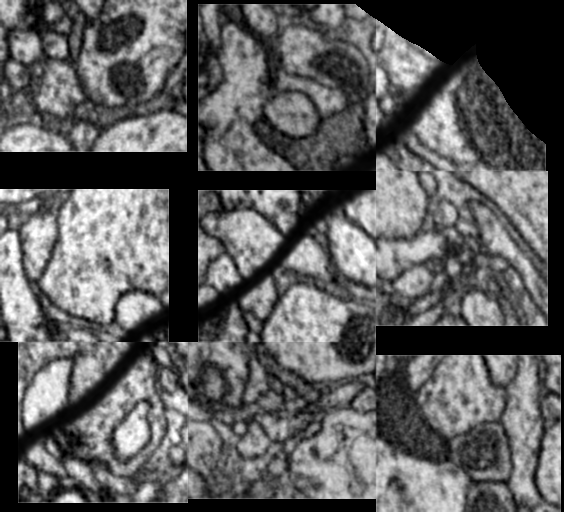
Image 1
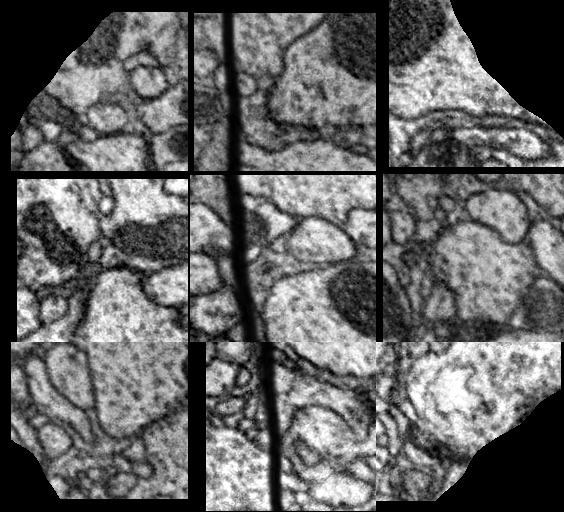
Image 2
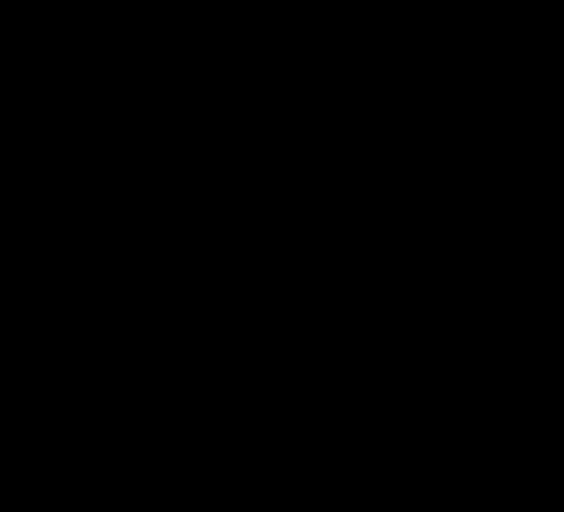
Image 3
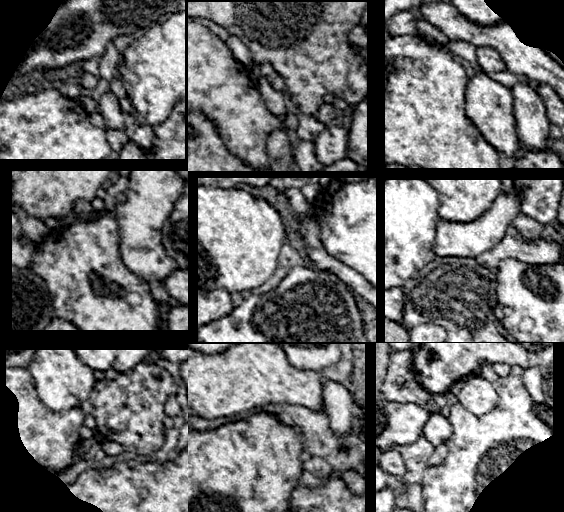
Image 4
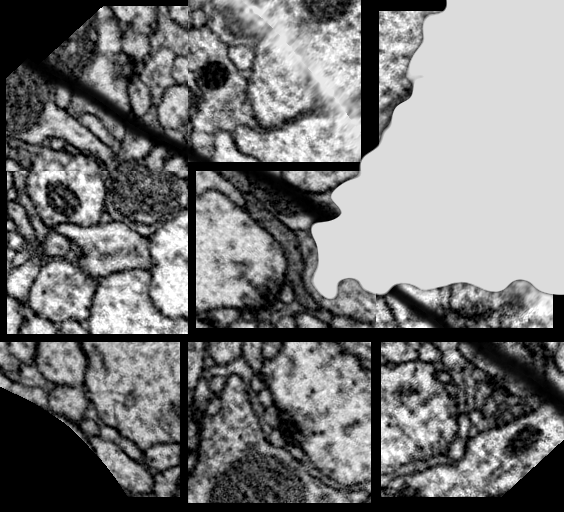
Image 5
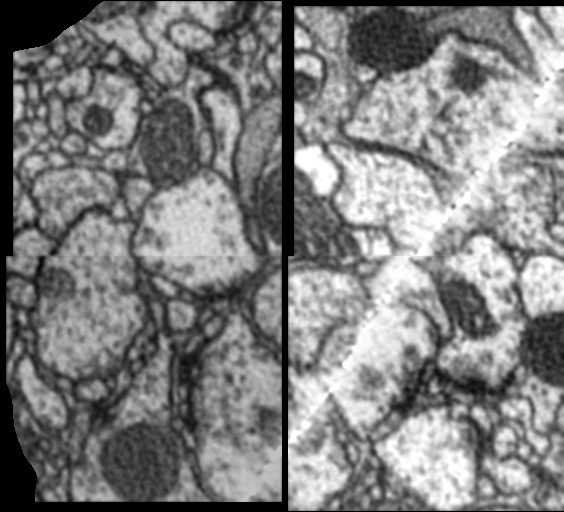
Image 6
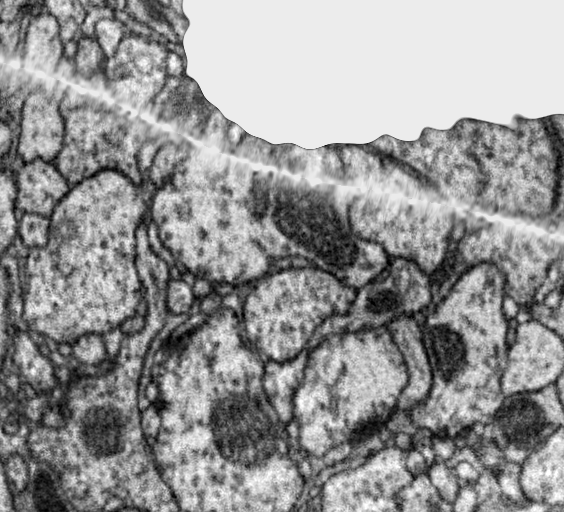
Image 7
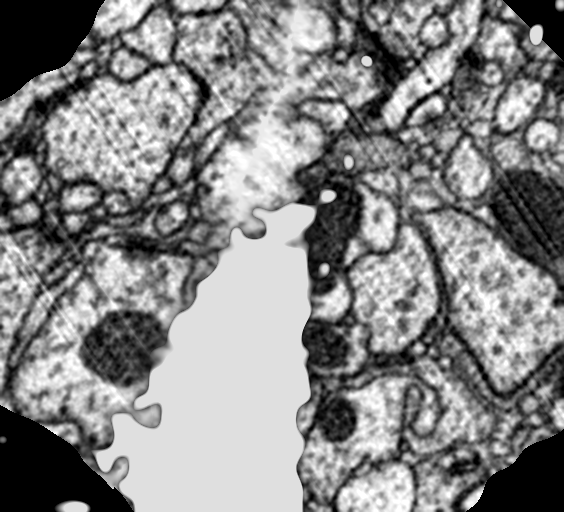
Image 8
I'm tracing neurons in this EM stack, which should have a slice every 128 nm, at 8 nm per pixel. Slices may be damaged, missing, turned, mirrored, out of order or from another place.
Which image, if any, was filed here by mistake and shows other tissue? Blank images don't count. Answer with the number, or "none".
none

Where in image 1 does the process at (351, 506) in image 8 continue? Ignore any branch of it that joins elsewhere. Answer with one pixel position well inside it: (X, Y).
(484, 314)

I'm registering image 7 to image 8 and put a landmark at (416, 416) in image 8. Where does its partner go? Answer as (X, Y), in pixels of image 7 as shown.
(503, 284)

